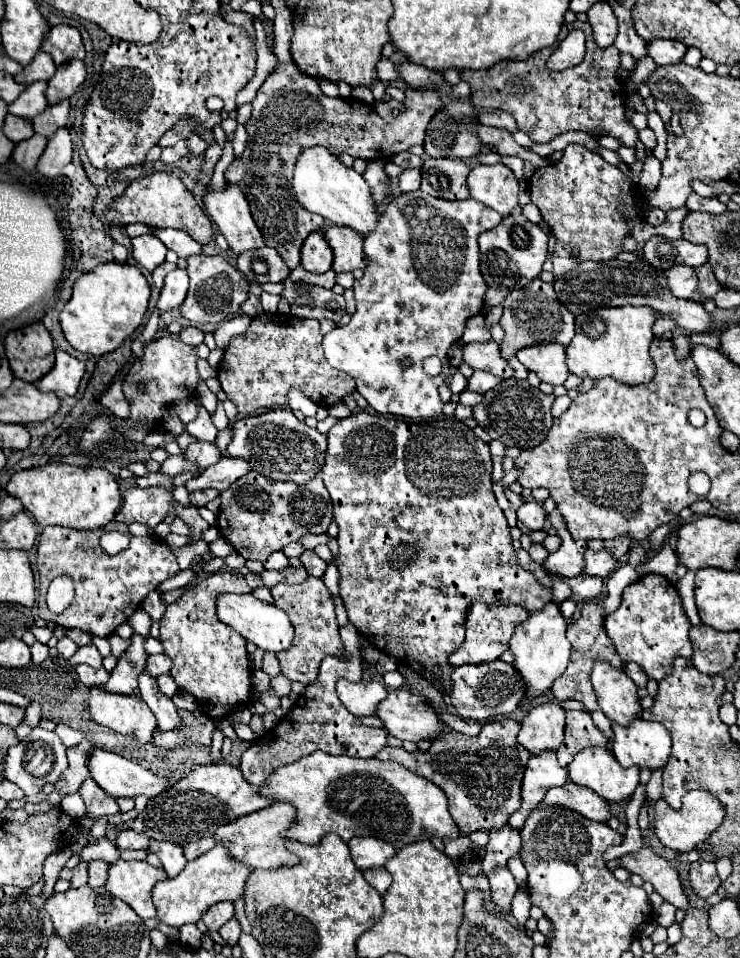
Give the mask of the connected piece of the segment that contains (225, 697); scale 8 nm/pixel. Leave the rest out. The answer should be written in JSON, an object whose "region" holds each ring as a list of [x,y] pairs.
{"region":[[[221,571],[207,575],[197,585],[191,585],[181,599],[167,605],[163,619],[159,621],[159,641],[165,647],[165,655],[171,657],[171,675],[179,689],[191,693],[199,709],[211,719],[221,719],[233,713],[237,707],[249,705],[251,695],[251,667],[245,649],[245,639],[223,625],[215,613],[215,601],[223,593],[251,593],[241,573]]]}

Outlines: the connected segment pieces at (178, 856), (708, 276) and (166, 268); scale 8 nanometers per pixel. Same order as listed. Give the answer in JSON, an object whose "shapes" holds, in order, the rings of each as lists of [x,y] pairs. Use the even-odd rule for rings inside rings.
{"shapes":[[[[151,839],[149,843],[149,851],[155,853],[161,863],[163,863],[163,869],[169,877],[175,877],[183,871],[183,867],[187,865],[187,859],[183,855],[183,849],[175,843],[169,843],[169,841],[155,841]]],[[[705,263],[703,267],[696,269],[697,277],[699,279],[698,290],[695,291],[695,295],[691,295],[691,301],[699,301],[699,303],[705,303],[707,299],[713,299],[715,293],[721,289],[721,285],[717,283],[711,267]]],[[[165,261],[165,263],[161,263],[161,265],[153,271],[153,283],[155,283],[155,287],[157,287],[157,289],[161,289],[161,287],[163,287],[163,279],[165,279],[165,275],[167,275],[173,267],[175,267],[175,265],[171,265],[171,263],[167,263],[167,261]]]]}

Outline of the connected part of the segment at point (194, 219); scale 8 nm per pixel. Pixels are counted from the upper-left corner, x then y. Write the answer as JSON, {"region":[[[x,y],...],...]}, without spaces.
{"region":[[[153,173],[149,177],[143,179],[135,179],[125,195],[121,195],[119,199],[115,199],[107,209],[105,209],[105,217],[109,223],[113,225],[129,225],[129,223],[145,223],[153,229],[157,227],[171,227],[171,229],[181,229],[185,233],[189,233],[197,243],[207,245],[215,231],[213,225],[209,221],[209,217],[205,215],[205,211],[197,205],[195,197],[183,187],[181,179],[171,175],[171,173]]]}

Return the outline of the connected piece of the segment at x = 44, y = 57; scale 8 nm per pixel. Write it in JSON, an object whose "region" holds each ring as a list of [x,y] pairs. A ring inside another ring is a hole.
{"region":[[[39,51],[39,53],[35,55],[35,59],[23,69],[23,73],[15,75],[13,79],[15,79],[17,83],[23,83],[23,85],[29,85],[29,83],[39,81],[39,79],[47,81],[47,79],[51,79],[51,75],[55,73],[55,69],[57,69],[57,67],[55,67],[51,55],[45,53],[45,51]]]}

